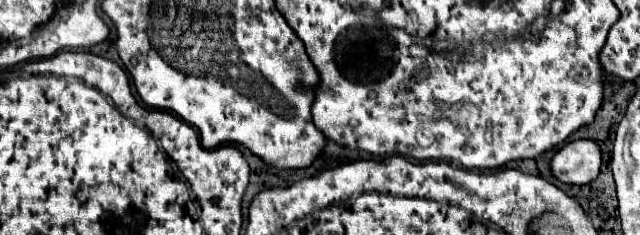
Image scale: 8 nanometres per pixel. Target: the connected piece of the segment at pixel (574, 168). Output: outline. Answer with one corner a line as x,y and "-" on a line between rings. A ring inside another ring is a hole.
592,139
566,143
552,159
552,173
558,181
572,185
592,183
600,175
602,149

